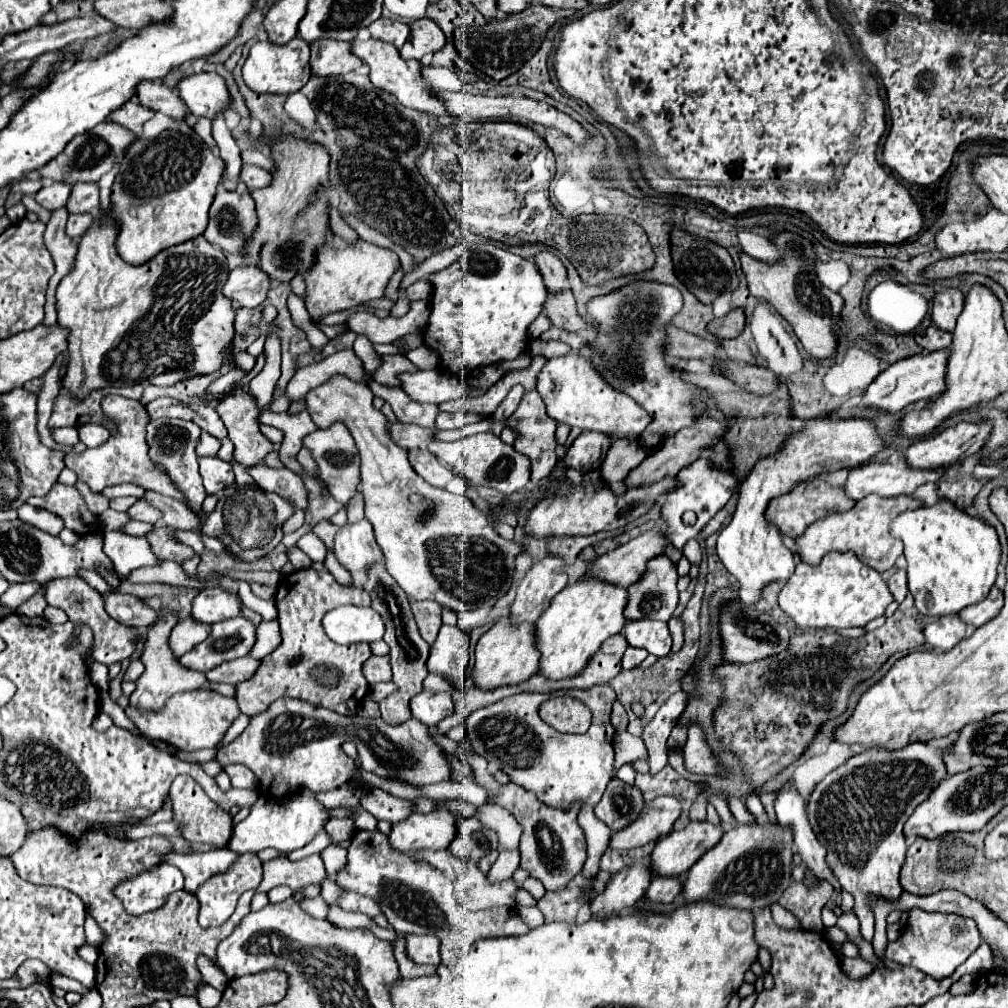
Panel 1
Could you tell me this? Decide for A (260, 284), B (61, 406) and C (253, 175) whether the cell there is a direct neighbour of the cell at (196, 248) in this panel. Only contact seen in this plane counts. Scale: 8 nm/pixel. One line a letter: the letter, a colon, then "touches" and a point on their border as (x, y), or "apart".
A: touches (225, 294)
B: touches (98, 390)
C: apart

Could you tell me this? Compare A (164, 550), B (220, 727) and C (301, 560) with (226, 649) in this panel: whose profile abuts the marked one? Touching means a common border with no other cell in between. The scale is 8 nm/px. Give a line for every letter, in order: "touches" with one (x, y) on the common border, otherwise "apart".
A: apart
B: apart
C: apart

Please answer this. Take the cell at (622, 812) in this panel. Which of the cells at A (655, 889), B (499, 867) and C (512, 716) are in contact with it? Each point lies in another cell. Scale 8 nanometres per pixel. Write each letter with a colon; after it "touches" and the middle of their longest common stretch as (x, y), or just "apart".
A: apart
B: apart
C: touches (596, 805)

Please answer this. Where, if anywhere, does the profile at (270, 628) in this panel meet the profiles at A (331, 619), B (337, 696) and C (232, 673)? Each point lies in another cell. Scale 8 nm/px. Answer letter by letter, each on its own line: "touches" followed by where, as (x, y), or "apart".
A: apart
B: touches (277, 644)
C: touches (253, 657)

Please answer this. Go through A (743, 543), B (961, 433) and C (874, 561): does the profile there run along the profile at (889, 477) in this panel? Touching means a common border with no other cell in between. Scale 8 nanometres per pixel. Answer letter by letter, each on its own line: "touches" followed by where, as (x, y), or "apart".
A: touches (860, 465)
B: touches (919, 469)
C: touches (883, 496)

